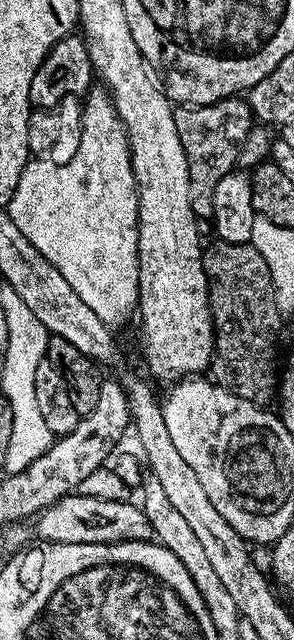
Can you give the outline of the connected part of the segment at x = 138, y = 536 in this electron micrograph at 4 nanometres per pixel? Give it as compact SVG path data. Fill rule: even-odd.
M69 495L56 501L48 509L44 509L35 518L36 533L41 542L51 543L82 543L83 545L113 545L119 541L150 541L153 540L152 528L146 519L143 508L139 504L132 505L131 500L115 501L114 499L98 499L91 495Z

